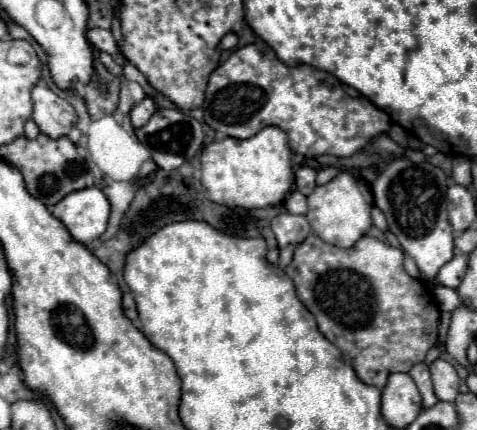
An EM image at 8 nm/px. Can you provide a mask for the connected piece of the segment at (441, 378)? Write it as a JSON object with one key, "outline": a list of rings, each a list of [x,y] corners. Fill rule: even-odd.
{"outline":[[[438,358],[430,364],[430,372],[432,372],[436,398],[444,400],[444,402],[454,402],[458,396],[458,386],[460,386],[460,378],[458,378],[454,366],[444,362],[442,358]]]}

